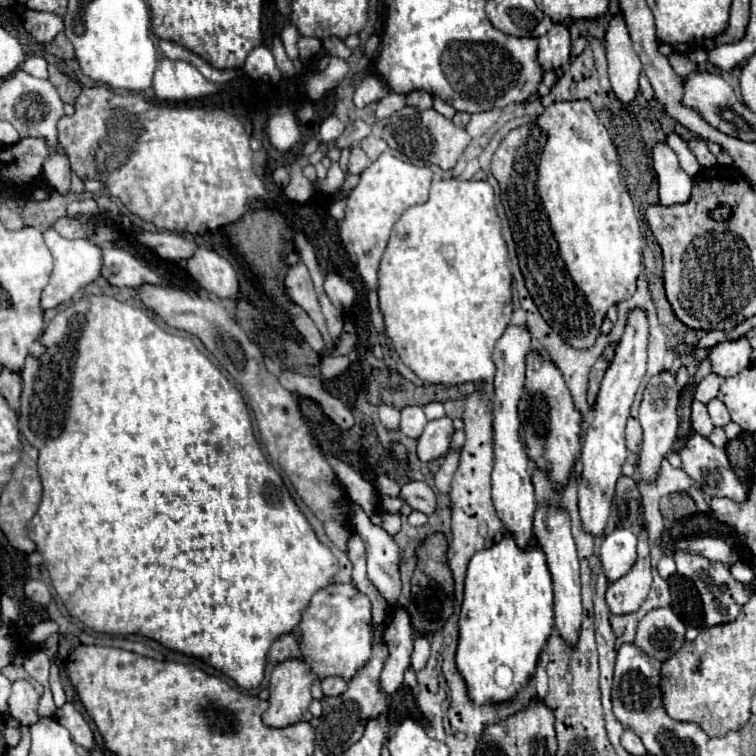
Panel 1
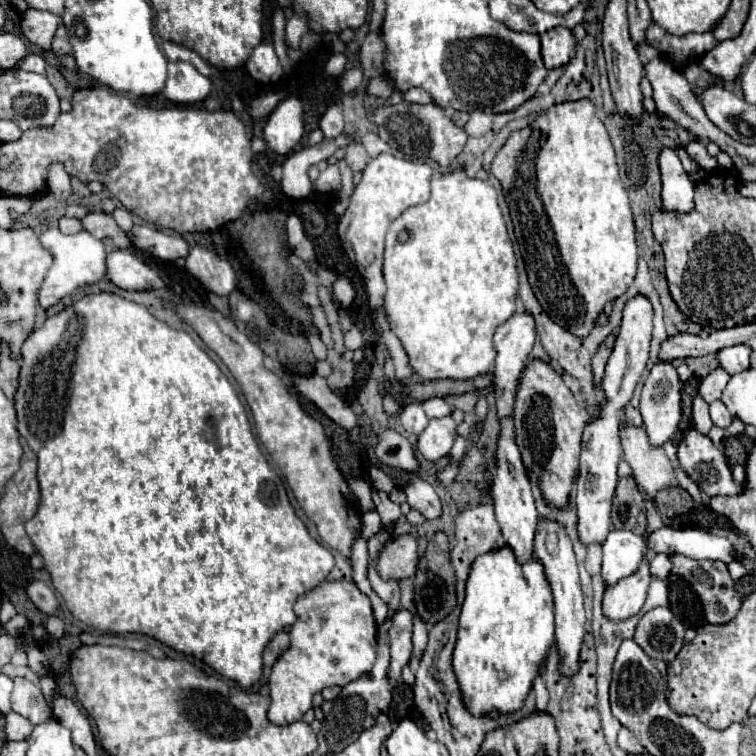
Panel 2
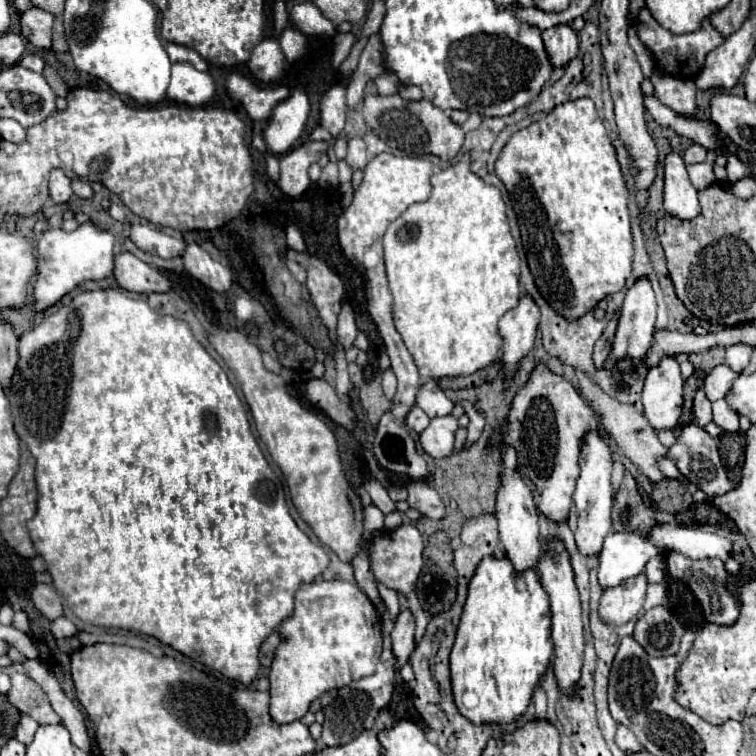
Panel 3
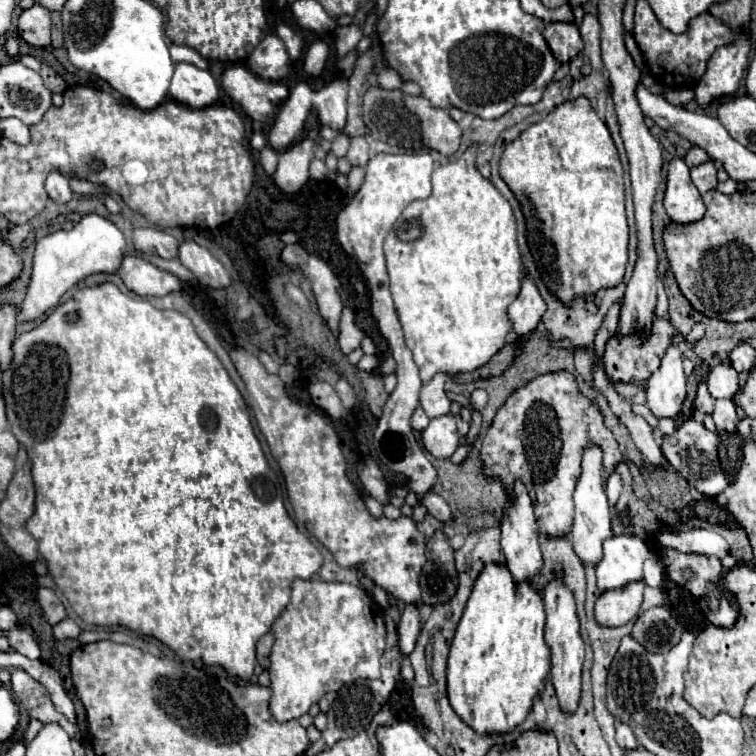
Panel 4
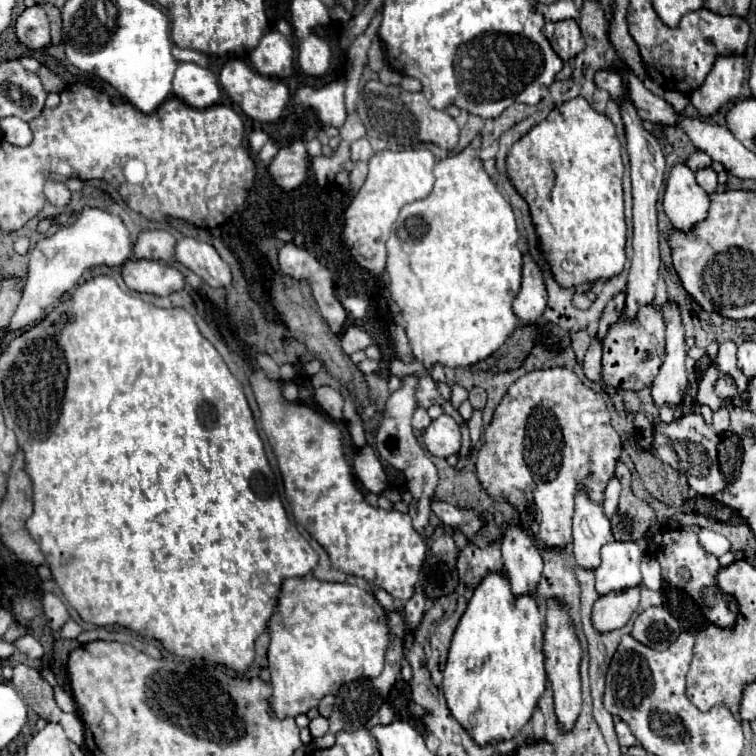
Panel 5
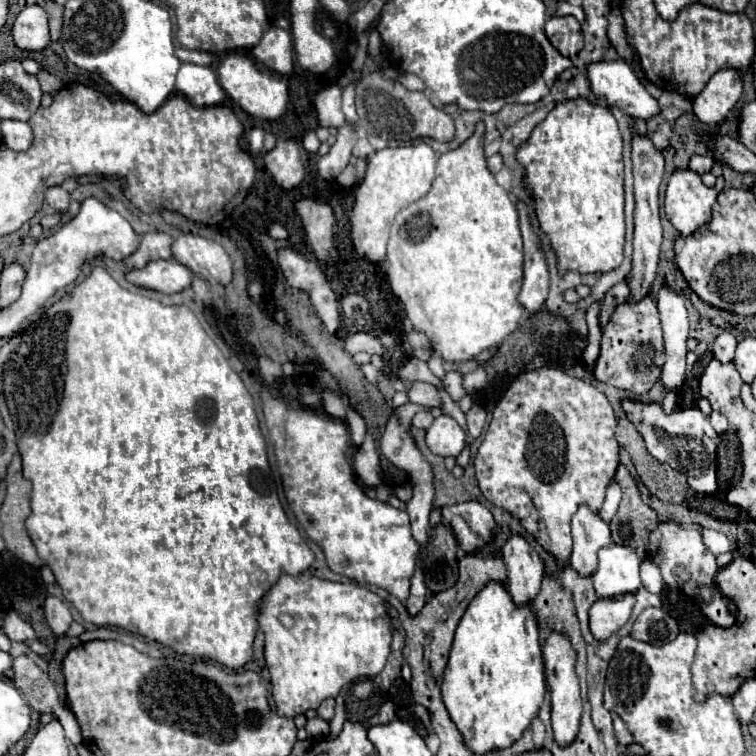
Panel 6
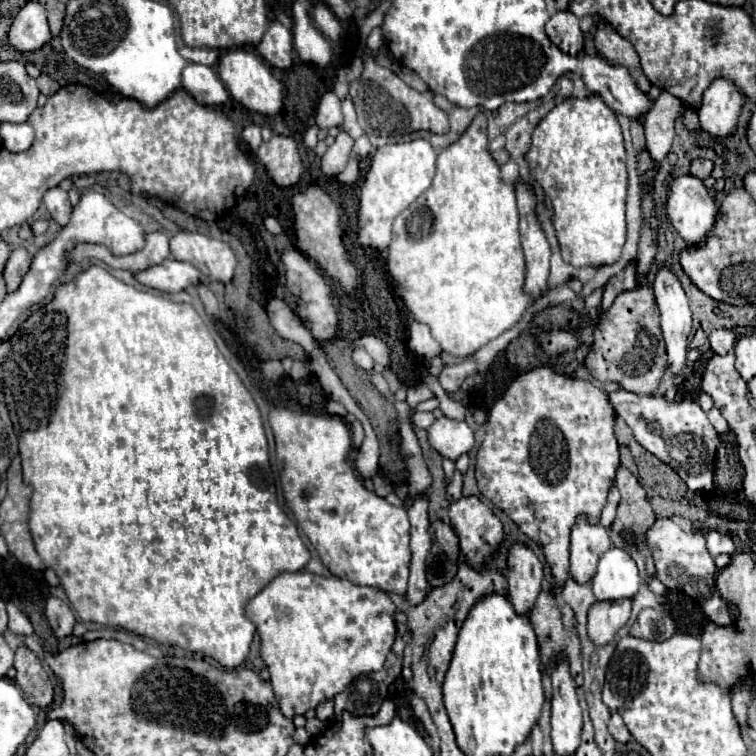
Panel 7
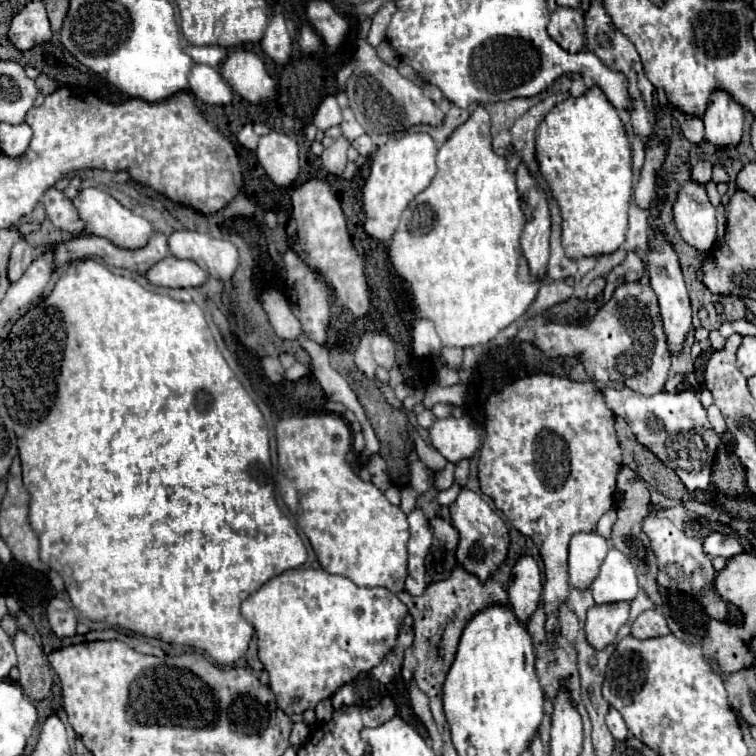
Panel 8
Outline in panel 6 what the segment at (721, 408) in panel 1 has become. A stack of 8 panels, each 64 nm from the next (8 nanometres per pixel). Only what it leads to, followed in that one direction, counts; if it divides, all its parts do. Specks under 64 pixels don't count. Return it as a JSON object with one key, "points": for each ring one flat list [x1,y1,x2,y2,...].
{"points":[[712,412,712,414,710,414,710,424,712,424,712,428,714,428,718,434,722,434,722,432,728,430,728,420,726,420,726,416,720,414,720,412]]}

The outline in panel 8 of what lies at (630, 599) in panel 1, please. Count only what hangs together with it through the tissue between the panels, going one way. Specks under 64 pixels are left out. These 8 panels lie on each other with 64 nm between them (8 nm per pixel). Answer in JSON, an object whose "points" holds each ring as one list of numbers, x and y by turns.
{"points":[[628,602,592,606,588,610,588,618,584,624,588,644,596,650,602,650,608,644,612,644,620,626,628,620,628,612,630,612]]}

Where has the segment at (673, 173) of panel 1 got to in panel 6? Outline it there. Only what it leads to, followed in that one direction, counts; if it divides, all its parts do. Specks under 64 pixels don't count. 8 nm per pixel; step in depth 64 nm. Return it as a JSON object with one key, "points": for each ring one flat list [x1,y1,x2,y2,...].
{"points":[[676,170,666,190,666,216,682,236,692,236,712,218,718,192,702,184,692,170]]}

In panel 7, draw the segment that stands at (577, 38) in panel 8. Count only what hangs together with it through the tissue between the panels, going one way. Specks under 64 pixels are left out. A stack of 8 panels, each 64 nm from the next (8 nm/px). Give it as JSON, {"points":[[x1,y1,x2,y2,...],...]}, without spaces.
{"points":[[558,10,546,22,548,38,566,54,576,56,584,48,584,34,580,30,580,18,570,10]]}

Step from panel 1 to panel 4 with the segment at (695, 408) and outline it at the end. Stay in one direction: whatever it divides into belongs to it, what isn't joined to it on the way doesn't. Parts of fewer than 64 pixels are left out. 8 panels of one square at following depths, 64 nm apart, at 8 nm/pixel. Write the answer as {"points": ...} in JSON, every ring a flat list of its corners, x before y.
{"points":[[702,380,700,386,698,386,698,396,696,396,694,406,698,406,698,412,702,412,702,414,711,414,713,404,714,398,710,396,710,392,706,388,706,380]]}

